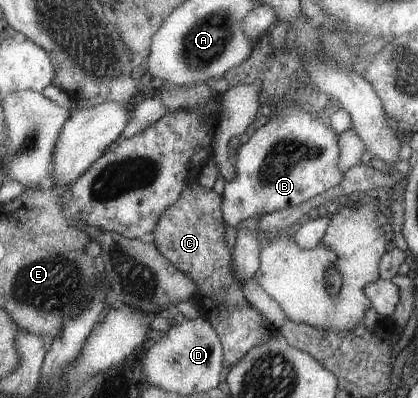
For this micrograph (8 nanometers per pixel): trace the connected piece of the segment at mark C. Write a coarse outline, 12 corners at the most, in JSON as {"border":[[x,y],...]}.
{"border":[[193,182],[147,237],[197,284],[231,369],[277,330],[243,296],[221,196]]}

